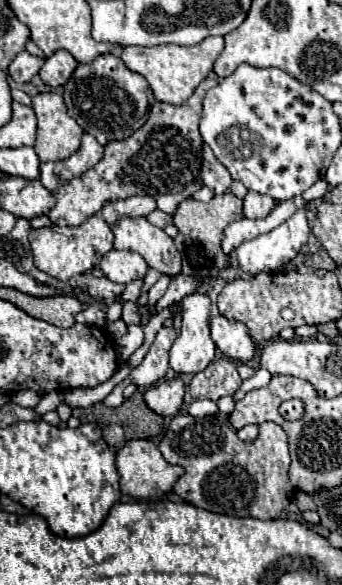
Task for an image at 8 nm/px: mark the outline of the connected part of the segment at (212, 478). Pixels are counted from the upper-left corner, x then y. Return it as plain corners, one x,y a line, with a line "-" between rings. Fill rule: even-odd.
177,414
159,448
167,462
185,468
185,474
173,490
197,508
215,514
273,520
291,502
293,486
287,474
291,464
289,438
275,422
263,422
257,440
243,442
237,438
237,430
231,424
223,424
215,416
195,418
189,414

